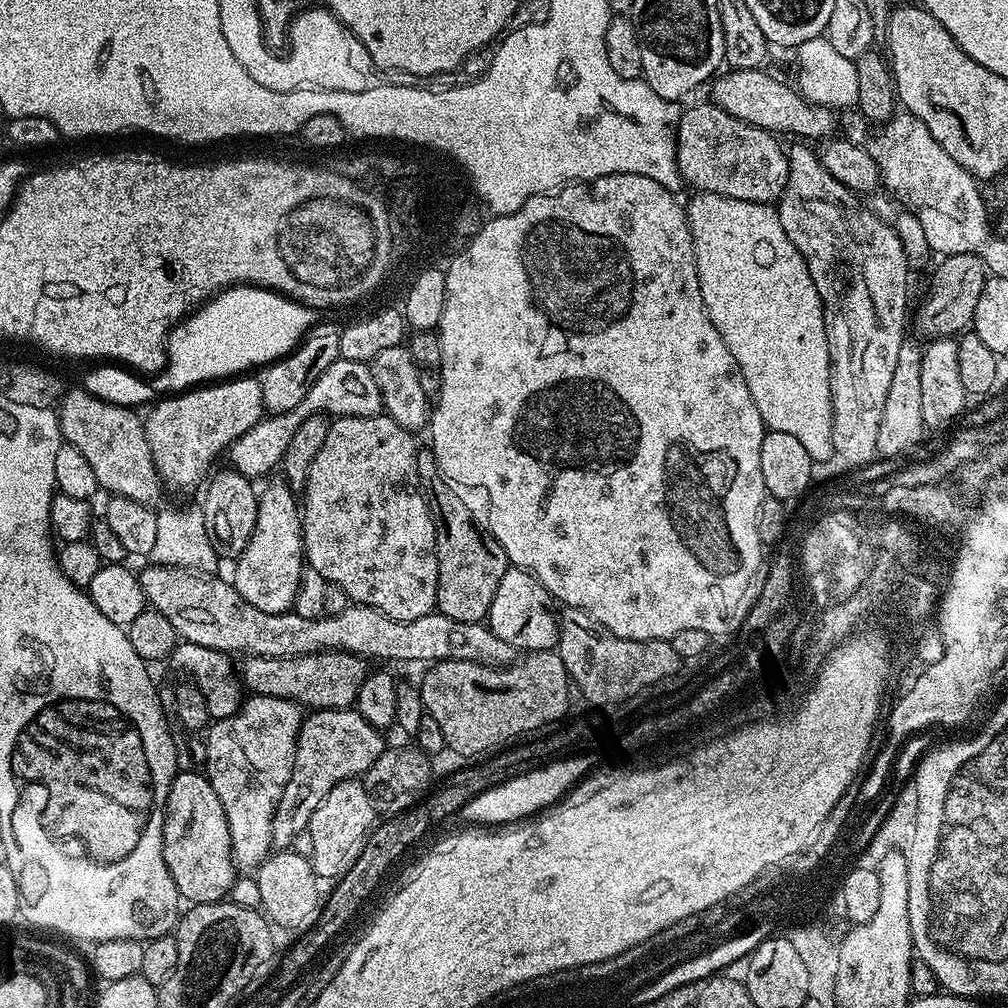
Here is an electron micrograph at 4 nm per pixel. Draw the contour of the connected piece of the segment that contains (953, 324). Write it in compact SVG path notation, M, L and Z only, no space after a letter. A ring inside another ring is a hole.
M974 253L945 255L940 261L941 264L936 268L936 285L921 306L920 321L916 324L921 332L919 335L928 340L938 340L942 336L955 337L971 325L978 298L982 295L982 286L990 275L982 258Z

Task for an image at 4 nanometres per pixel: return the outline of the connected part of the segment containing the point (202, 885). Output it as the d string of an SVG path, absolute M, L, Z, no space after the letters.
M180 770L172 780L168 791L168 801L164 804L162 858L166 862L166 870L170 870L170 878L174 878L174 886L189 905L218 904L231 893L232 884L238 877L238 868L232 858L228 823L222 804L218 802L218 794L214 794L214 786L210 786L207 775L203 771Z

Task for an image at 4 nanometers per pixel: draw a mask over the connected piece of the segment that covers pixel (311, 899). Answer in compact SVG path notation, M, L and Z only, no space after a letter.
M291 850L273 851L255 869L254 877L259 889L260 908L263 915L277 929L300 930L311 925L315 920L316 913L322 907L322 892L320 896L319 886L321 885L318 883L315 870L312 869L311 859L307 855L294 854Z

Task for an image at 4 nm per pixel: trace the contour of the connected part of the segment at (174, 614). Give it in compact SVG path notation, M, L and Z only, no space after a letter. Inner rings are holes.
M149 563L147 567L138 572L145 601L170 618L170 626L174 626L181 641L206 646L215 652L244 652L248 656L286 660L289 656L342 651L369 661L469 660L475 664L490 664L493 668L515 664L518 660L518 650L510 646L510 642L502 642L502 638L498 638L487 623L458 622L454 618L446 618L439 610L413 620L395 620L377 608L354 603L349 603L342 614L321 615L316 620L299 617L293 610L266 614L250 606L234 584L227 579L219 580L219 575L203 575L184 567L154 563Z

